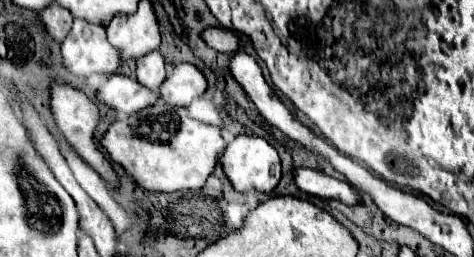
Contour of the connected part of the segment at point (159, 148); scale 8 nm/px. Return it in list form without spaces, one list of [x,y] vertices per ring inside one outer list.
[[[158,102],[114,122],[104,134],[102,146],[108,150],[112,162],[122,164],[134,176],[138,186],[152,192],[176,192],[202,188],[214,172],[226,142],[222,128],[190,118],[186,108],[162,108]]]

